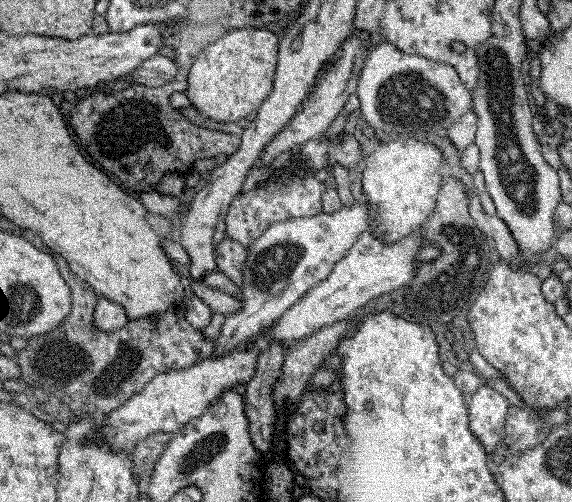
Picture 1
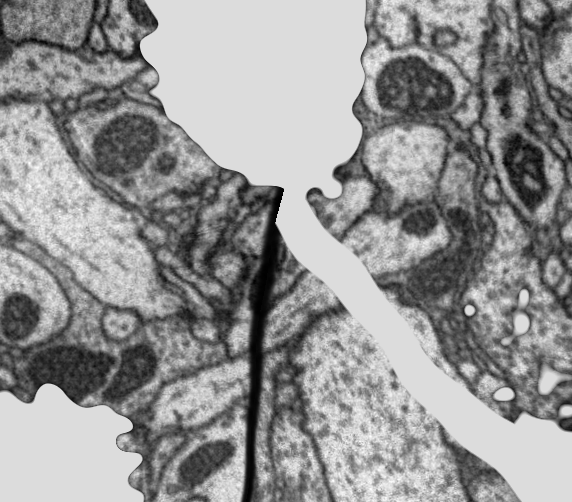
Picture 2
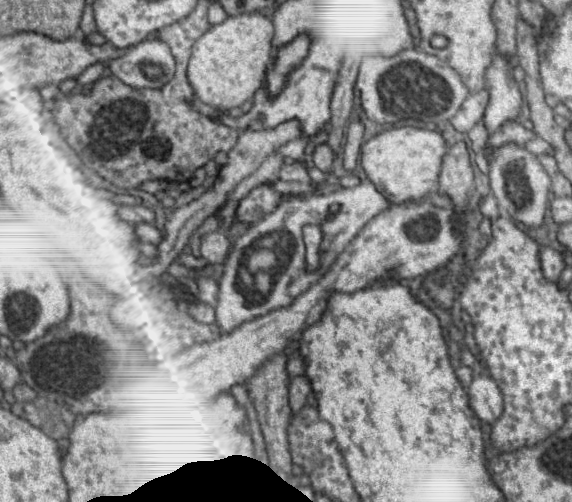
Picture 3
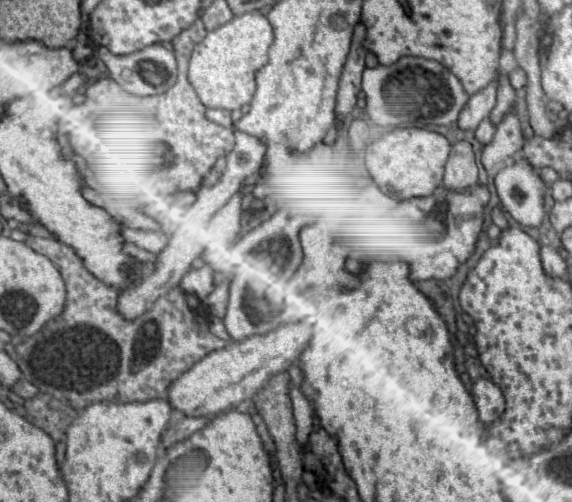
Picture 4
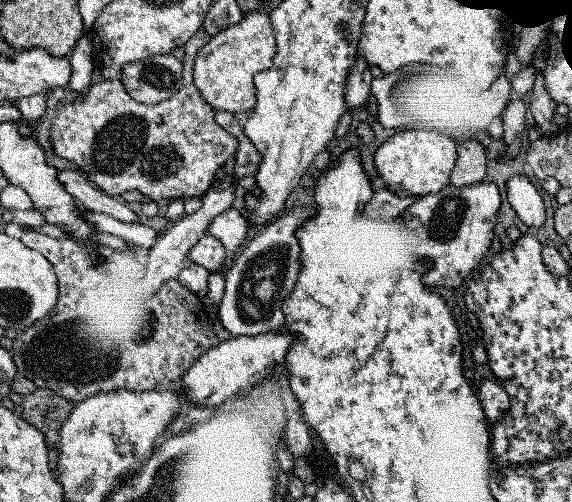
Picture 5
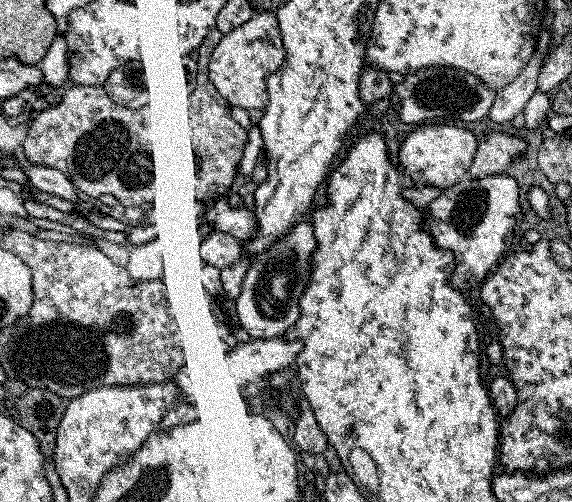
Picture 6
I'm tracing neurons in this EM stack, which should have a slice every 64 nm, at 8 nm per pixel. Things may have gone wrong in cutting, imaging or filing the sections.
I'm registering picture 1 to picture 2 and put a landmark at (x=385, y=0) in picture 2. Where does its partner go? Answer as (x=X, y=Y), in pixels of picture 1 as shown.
(x=387, y=10)

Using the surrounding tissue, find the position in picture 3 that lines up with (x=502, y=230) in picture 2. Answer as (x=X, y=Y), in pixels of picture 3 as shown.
(x=496, y=236)

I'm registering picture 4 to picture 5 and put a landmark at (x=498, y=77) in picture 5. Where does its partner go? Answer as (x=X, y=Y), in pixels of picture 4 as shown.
(x=493, y=73)

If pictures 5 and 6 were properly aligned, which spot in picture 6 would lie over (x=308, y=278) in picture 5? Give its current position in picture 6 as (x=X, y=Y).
(x=328, y=276)

